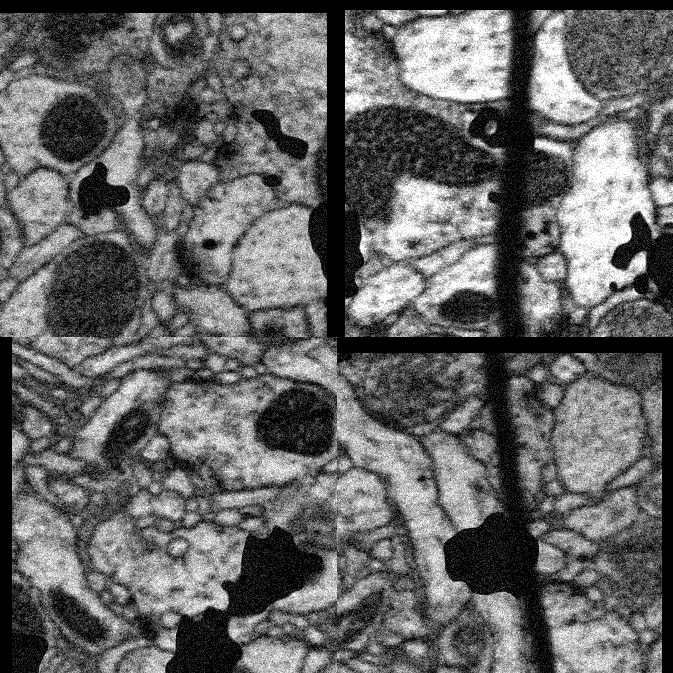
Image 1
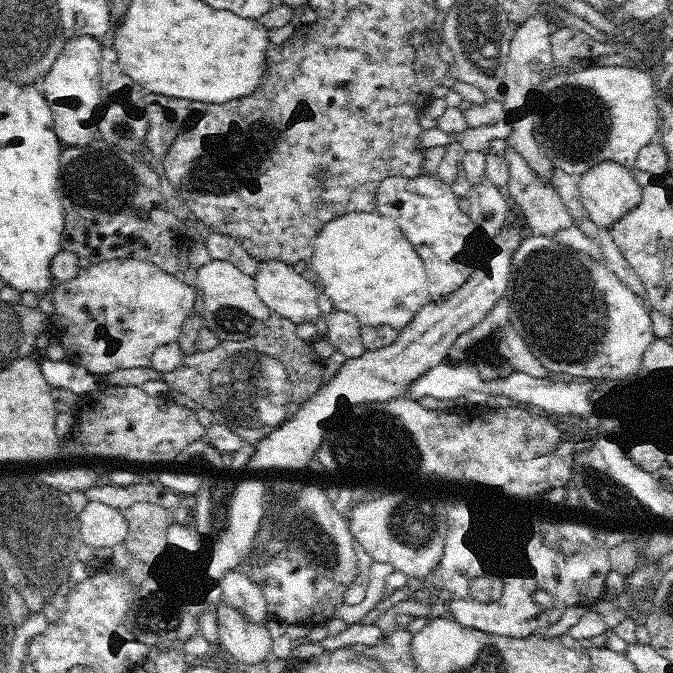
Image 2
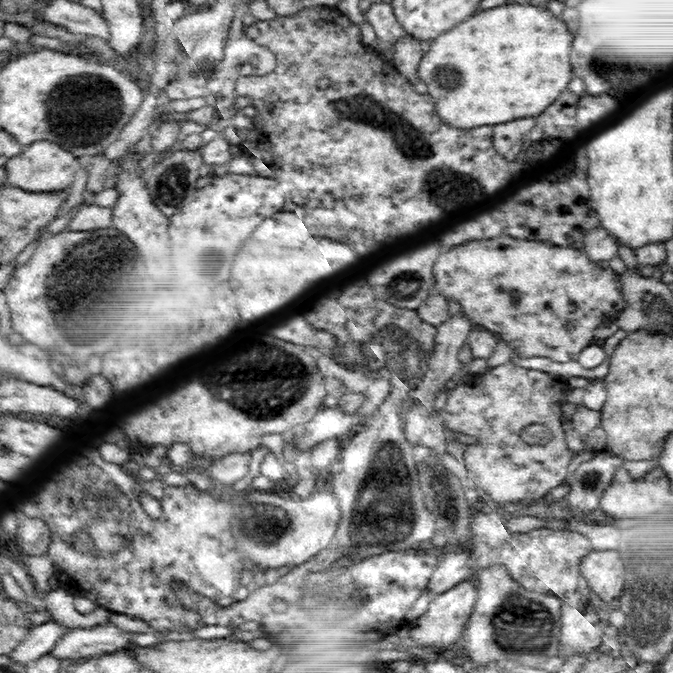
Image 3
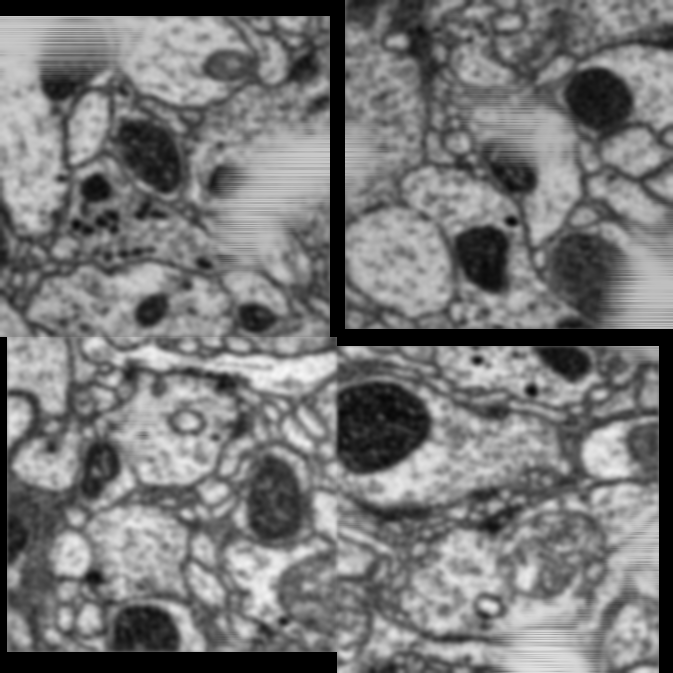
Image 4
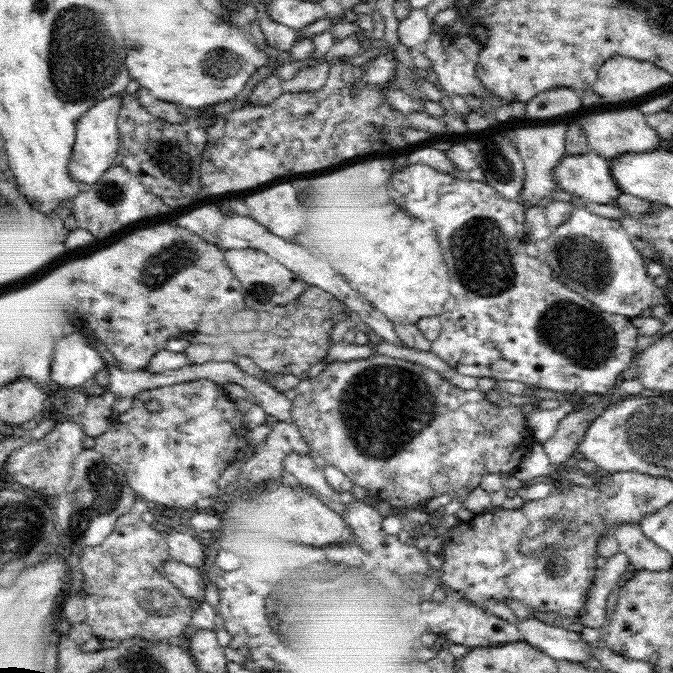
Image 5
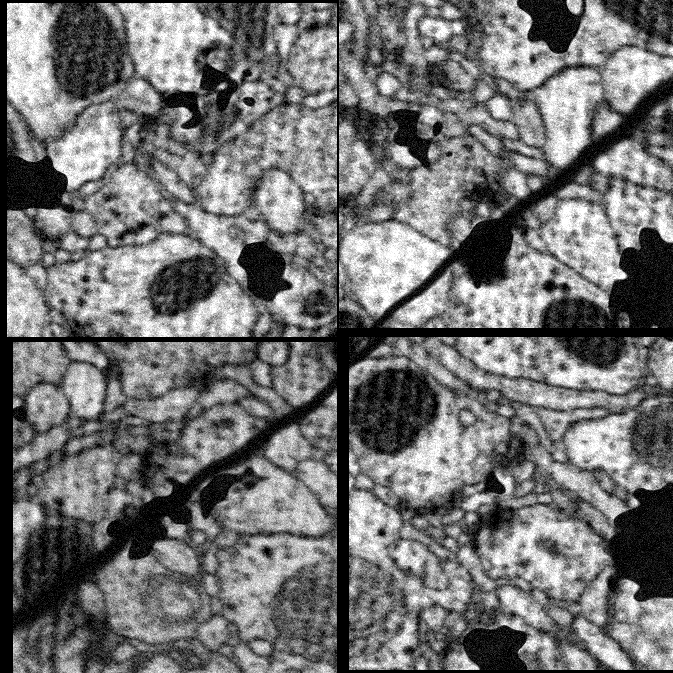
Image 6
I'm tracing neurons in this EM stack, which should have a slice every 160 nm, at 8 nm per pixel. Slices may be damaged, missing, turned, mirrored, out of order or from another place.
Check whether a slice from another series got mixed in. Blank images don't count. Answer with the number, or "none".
none

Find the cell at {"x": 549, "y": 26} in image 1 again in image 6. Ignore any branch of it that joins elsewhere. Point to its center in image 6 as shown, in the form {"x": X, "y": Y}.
{"x": 94, "y": 144}

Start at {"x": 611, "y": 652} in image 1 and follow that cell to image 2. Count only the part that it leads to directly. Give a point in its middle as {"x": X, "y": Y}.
{"x": 93, "y": 631}

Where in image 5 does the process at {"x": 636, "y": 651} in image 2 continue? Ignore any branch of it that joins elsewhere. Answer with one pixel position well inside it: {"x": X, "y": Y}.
{"x": 559, "y": 644}

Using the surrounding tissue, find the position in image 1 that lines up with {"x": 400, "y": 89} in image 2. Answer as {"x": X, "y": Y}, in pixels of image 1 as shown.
{"x": 258, "y": 91}

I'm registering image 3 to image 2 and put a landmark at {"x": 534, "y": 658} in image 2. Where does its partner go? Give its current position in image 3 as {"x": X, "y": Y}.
{"x": 141, "y": 654}

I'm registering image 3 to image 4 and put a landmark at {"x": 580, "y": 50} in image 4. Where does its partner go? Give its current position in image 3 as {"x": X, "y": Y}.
{"x": 101, "y": 60}

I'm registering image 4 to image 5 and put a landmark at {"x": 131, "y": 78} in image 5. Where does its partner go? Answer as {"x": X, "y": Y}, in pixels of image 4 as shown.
{"x": 119, "y": 80}

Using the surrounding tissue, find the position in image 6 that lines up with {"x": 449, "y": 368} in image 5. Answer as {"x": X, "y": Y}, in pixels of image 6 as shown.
{"x": 457, "y": 366}

